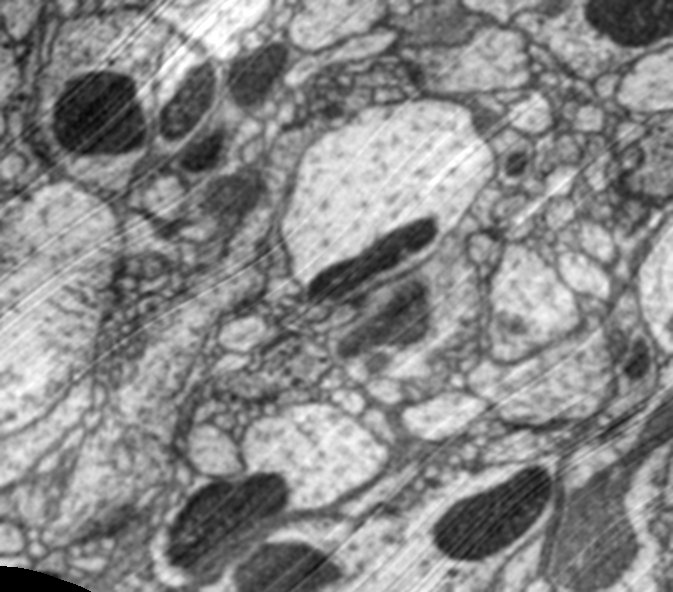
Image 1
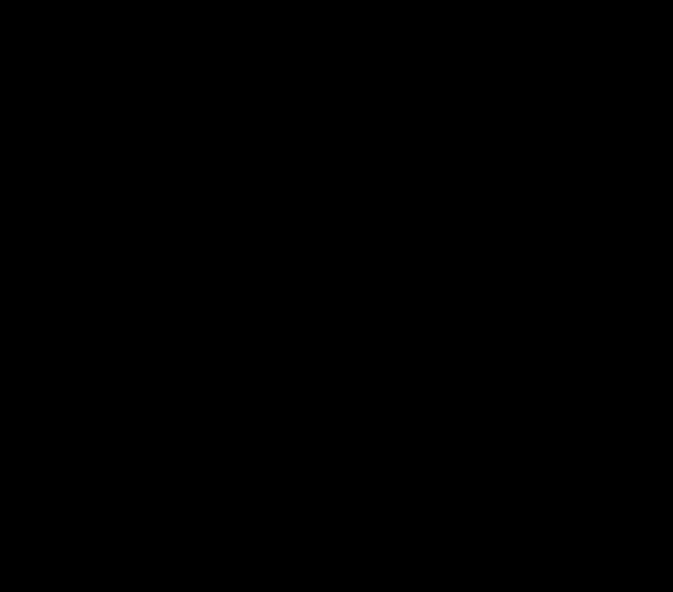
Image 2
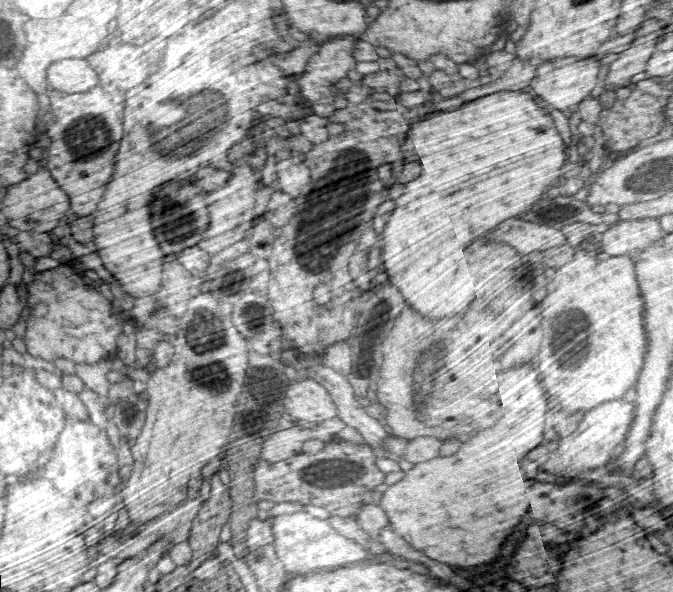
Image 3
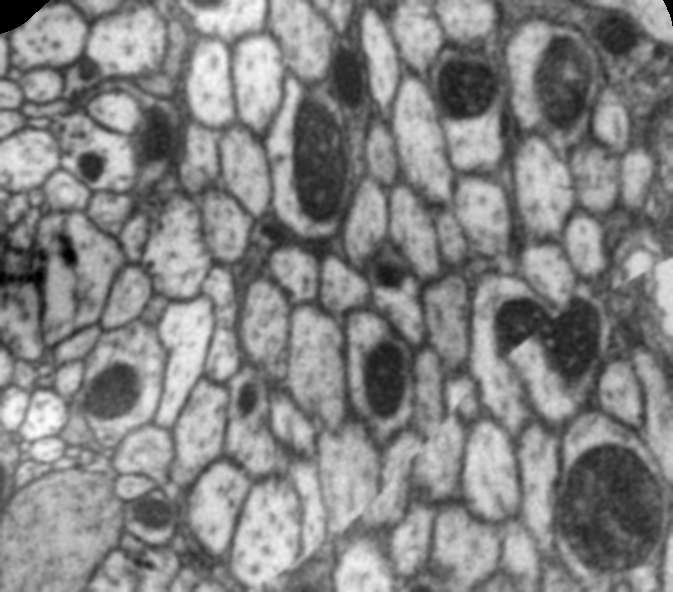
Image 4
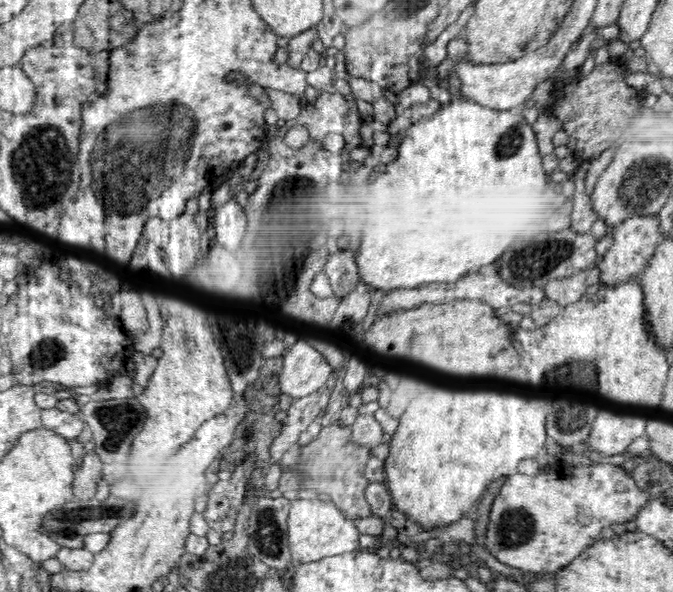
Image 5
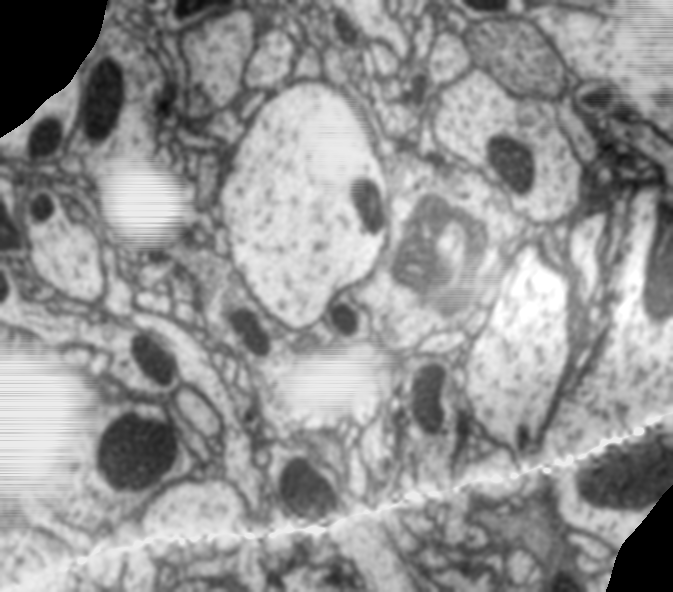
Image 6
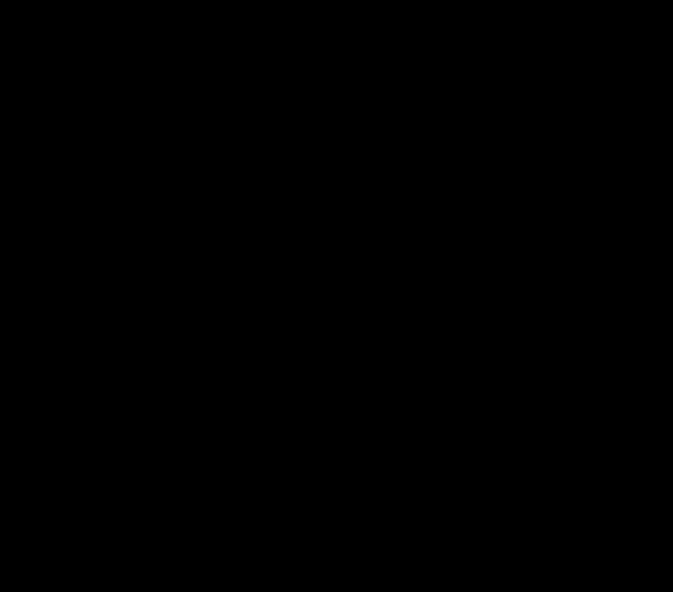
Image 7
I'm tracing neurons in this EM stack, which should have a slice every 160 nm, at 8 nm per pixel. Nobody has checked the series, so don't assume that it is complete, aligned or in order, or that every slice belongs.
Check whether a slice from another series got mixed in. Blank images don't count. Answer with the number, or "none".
4

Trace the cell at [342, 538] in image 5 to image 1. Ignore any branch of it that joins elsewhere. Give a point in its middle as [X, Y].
[209, 449]

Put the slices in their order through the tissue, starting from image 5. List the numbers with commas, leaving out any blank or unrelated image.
5, 3, 6, 1

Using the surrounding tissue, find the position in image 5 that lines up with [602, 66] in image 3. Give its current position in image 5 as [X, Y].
[543, 59]

